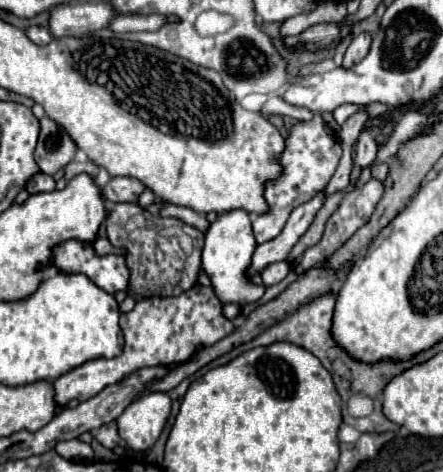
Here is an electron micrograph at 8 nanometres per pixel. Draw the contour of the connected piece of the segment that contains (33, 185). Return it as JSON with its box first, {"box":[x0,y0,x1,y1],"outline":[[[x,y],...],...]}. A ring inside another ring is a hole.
{"box":[27,174,56,194],"outline":[[[39,174],[39,176],[33,176],[27,182],[27,190],[29,190],[29,194],[37,194],[39,192],[51,192],[55,190],[56,182],[51,176],[43,176],[43,174]]]}

